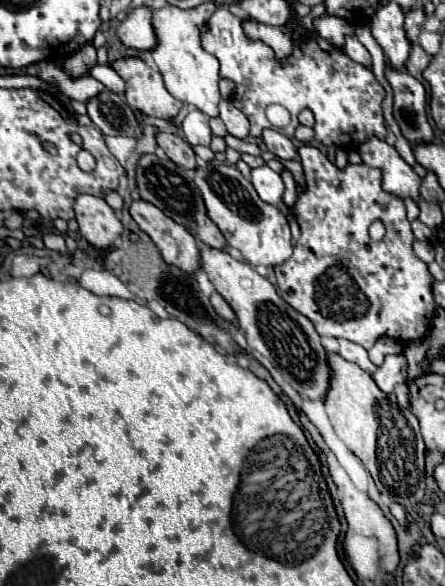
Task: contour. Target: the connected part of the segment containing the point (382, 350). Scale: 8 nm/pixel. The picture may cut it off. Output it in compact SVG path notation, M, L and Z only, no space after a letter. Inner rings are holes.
M380 337L368 353L370 353L370 361L374 365L382 365L386 355L400 355L402 345L398 341L394 341L394 339L390 339L390 337Z

